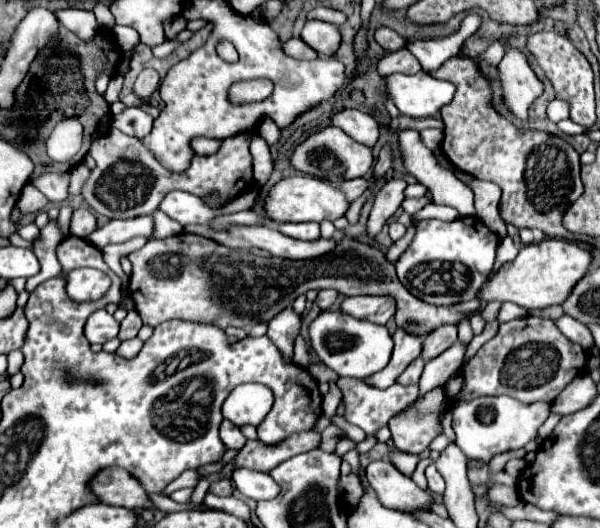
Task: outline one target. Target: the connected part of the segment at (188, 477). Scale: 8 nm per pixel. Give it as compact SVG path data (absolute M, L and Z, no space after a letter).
M195 469L184 471L179 477L177 477L172 483L169 483L160 493L162 496L170 496L174 491L181 488L195 488L198 484L199 476Z

